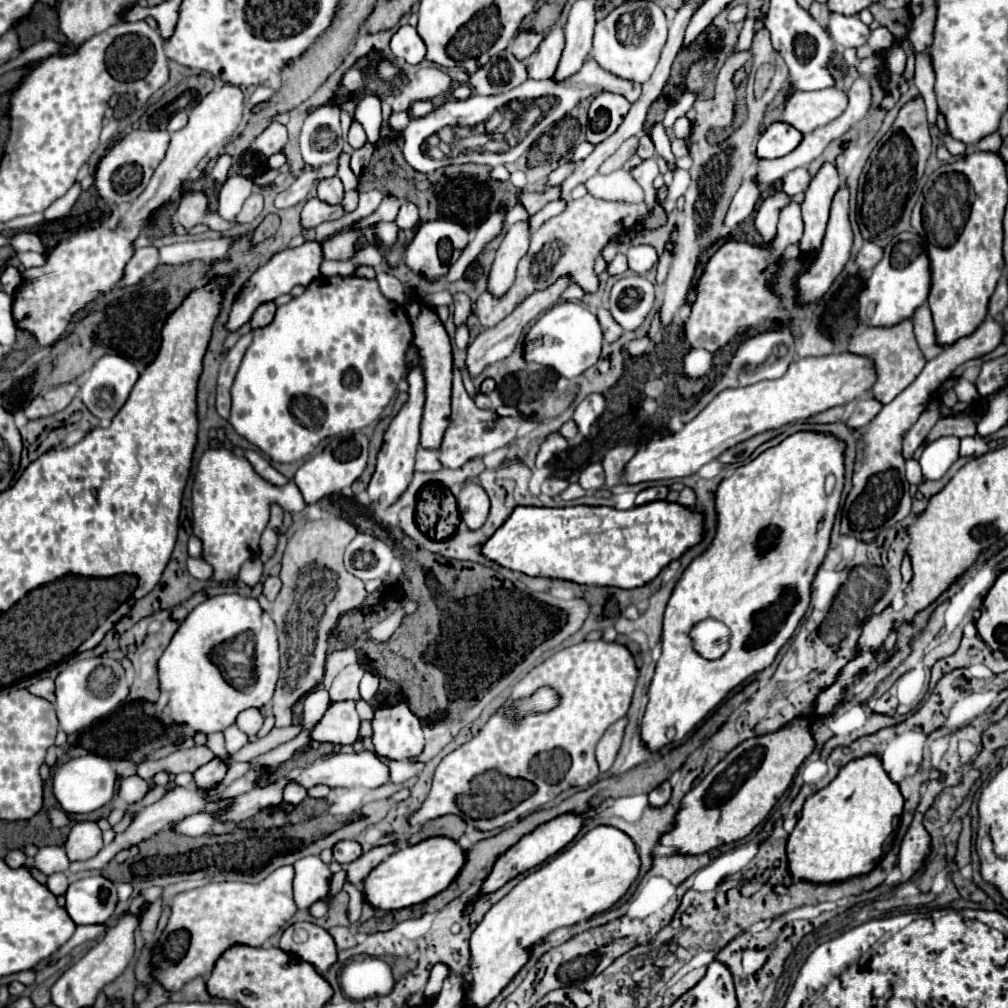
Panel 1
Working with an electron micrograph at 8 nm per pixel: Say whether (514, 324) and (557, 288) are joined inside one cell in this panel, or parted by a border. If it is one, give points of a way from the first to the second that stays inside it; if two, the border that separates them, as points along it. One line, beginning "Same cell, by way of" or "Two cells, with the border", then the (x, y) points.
Same cell, by way of (535, 303)

